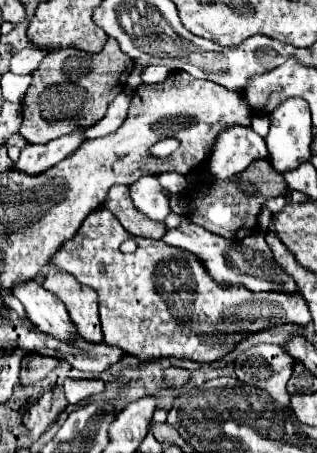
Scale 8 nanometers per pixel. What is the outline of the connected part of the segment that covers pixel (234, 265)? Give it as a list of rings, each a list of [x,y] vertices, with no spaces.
[[[183,218],[179,228],[167,230],[167,234],[163,236],[163,242],[181,250],[187,250],[191,254],[195,254],[205,270],[209,272],[209,276],[219,282],[221,286],[245,286],[249,290],[257,290],[257,292],[267,292],[267,290],[283,290],[283,292],[299,292],[295,280],[291,276],[287,276],[275,262],[275,258],[271,256],[273,252],[269,250],[265,240],[241,240],[241,242],[227,242],[227,238],[217,236],[201,226],[195,226],[191,220]]]

